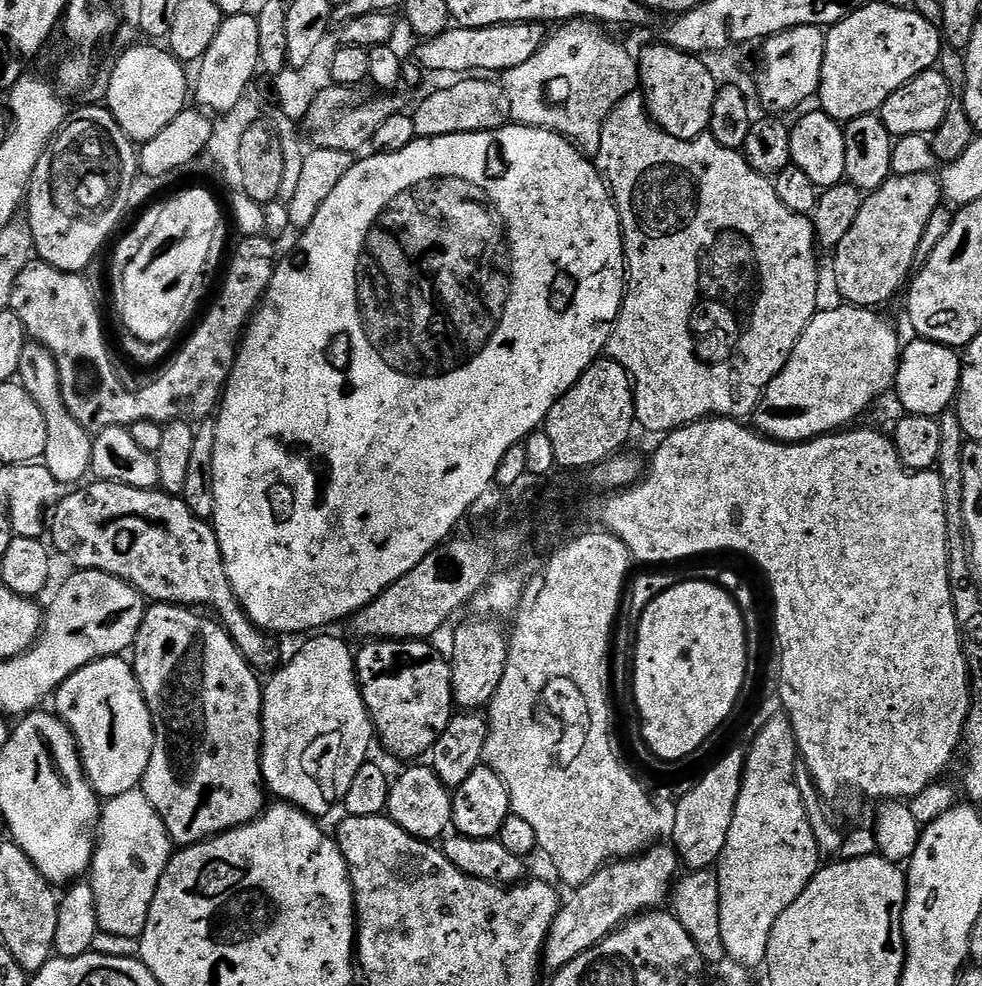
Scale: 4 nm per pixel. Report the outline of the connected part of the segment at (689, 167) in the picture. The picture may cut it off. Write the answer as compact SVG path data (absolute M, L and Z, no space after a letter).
M639 91L632 92L606 118L602 126L602 146L594 163L600 169L611 193L612 200L620 215L620 229L624 235L624 262L626 265L626 291L620 316L608 339L607 359L618 362L632 379L632 393L636 403L636 424L648 432L667 434L713 416L748 418L760 405L764 391L774 382L774 378L786 366L802 330L818 311L816 299L820 296L820 272L816 269L816 231L811 219L782 206L776 185L769 177L755 172L746 162L743 151L726 146L718 146L714 138L707 134L693 140L679 140L661 132L648 115L644 97Z

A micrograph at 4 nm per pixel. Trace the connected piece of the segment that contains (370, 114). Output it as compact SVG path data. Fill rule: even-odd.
M331 86L318 94L309 112L305 114L302 121L303 131L308 140L312 139L310 144L313 149L325 148L356 154L359 148L367 149L371 145L374 134L378 134L378 126L382 126L386 118L401 111L402 104L399 104L396 98L395 95L385 94L368 86Z

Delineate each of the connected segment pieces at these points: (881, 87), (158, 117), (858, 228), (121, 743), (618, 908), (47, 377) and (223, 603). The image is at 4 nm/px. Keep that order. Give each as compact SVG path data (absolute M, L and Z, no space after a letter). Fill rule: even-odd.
M869 2L827 29L818 93L819 107L831 120L847 122L879 113L880 107L910 78L937 67L942 33L912 8L895 8L886 2Z
M152 42L140 43L123 49L124 53L117 58L112 72L107 73L106 93L109 114L136 146L143 146L150 142L150 138L162 134L162 130L166 130L166 126L178 118L190 100L190 76L184 73L185 65L167 47Z
M932 172L918 174L902 174L889 176L877 192L869 192L862 202L862 210L858 210L858 218L854 218L854 226L846 238L834 250L836 261L832 268L836 271L836 288L840 291L841 301L858 308L875 309L876 304L884 304L896 291L909 283L914 269L917 267L916 255L918 242L922 242L922 234L926 234L926 222L930 222L930 214L942 207L942 193L939 179Z
M123 655L107 656L90 662L82 666L82 670L66 678L66 682L56 689L55 700L57 708L55 711L72 731L72 737L80 749L84 772L88 775L88 781L97 796L107 798L126 794L126 790L140 788L146 774L146 766L150 766L150 754L154 750L156 735L148 703L142 694L139 682L136 681L136 672L132 669L131 663Z
M663 842L657 843L648 849L647 852L641 852L639 856L633 856L627 860L617 860L607 864L590 882L586 882L580 888L571 893L572 897L565 899L560 906L560 912L554 918L550 934L544 943L544 954L542 964L545 969L559 970L564 968L574 958L578 958L586 950L598 946L612 932L615 932L621 924L631 920L633 916L641 915L649 910L656 910L661 907L660 904L669 899L670 893L677 883L676 871L681 871L682 865L680 858L676 854L675 847L666 845Z
M35 342L25 343L22 350L22 358L18 361L16 371L18 383L38 402L38 410L42 410L42 418L46 418L46 450L42 457L42 463L58 478L62 486L76 486L85 475L89 475L92 466L92 436L66 410L66 402L62 402L62 390L58 378L58 366L54 362L54 354Z
M96 480L92 482L92 485L88 489L84 489L84 486L77 487L75 490L61 499L60 504L56 507L55 512L52 514L50 521L50 544L57 553L61 552L70 563L76 564L77 569L91 570L93 572L105 572L111 576L116 576L120 580L124 580L127 584L131 584L141 596L147 598L149 601L158 604L182 604L185 606L199 606L201 609L207 610L215 619L219 620L224 628L230 634L230 638L238 646L238 650L248 659L248 663L257 670L272 670L277 667L278 659L276 660L276 648L272 645L273 637L269 633L265 632L263 628L259 628L258 625L250 619L246 613L244 613L244 607L238 602L238 598L234 594L234 590L230 586L228 581L228 575L224 569L224 559L222 558L222 550L218 546L218 538L216 537L215 530L212 529L211 523L206 520L199 520L192 511L186 506L186 502L179 496L169 496L167 492L163 490L138 490L134 486L122 486L121 484L111 484L105 480Z

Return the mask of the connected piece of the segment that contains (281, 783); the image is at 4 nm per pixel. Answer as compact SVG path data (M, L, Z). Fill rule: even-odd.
M316 634L308 640L292 656L289 664L281 663L279 667L271 673L272 676L263 685L264 693L264 715L262 717L262 743L260 746L260 772L264 775L264 783L267 791L276 795L277 801L285 804L292 804L295 808L300 808L307 812L313 818L321 818L332 807L339 805L344 799L346 790L350 790L350 782L354 782L354 774L369 759L368 751L374 748L374 729L372 727L372 718L369 716L364 699L360 693L360 681L356 679L356 658L353 649L348 649L348 644L344 640L339 640L336 636L324 636L328 634Z

